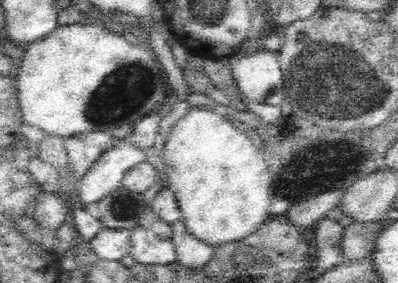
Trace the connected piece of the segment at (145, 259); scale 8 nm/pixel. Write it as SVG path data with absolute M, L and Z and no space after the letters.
M137 224L131 230L129 255L136 263L145 265L167 265L176 260L172 238L161 239L155 232Z

